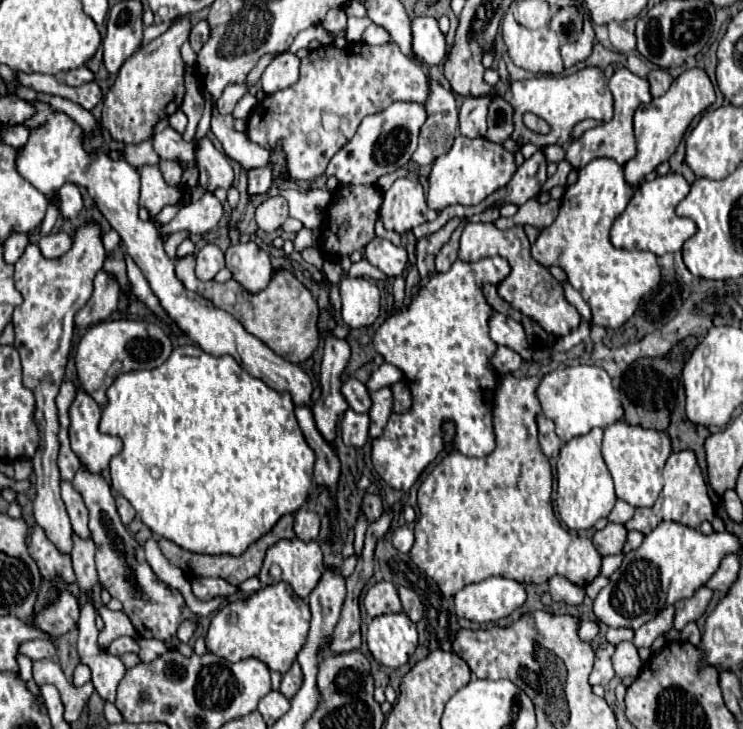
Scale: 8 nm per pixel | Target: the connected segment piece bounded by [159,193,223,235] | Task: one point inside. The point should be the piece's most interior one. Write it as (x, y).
(199, 217)

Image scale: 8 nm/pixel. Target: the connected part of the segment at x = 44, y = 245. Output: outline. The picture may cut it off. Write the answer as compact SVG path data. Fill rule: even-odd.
M61 231L41 237L41 241L39 241L39 249L41 249L43 257L47 257L47 259L63 257L63 253L67 253L67 249L71 249L71 245L73 245L73 239Z

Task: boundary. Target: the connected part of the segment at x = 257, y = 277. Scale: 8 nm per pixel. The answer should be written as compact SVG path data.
M255 243L231 245L225 253L227 269L233 273L233 279L247 291L259 293L267 289L275 273L267 251L259 249Z

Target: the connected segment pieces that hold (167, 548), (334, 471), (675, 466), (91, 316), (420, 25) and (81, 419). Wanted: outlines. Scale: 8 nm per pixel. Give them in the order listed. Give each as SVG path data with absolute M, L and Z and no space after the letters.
M283 515L269 533L265 533L261 539L257 539L255 543L251 543L249 549L243 555L239 555L239 557L233 557L233 555L197 555L197 553L191 553L191 551L185 551L185 549L177 547L169 539L159 539L159 549L167 557L167 561L173 563L175 567L179 567L187 577L217 577L217 579L227 581L229 585L241 585L243 581L247 581L249 577L255 577L259 573L259 569L263 565L265 551L273 543L277 543L281 539L293 539L293 537L295 537L295 531L293 531L293 515Z
M307 405L295 407L295 417L305 435L307 445L315 451L315 483L327 485L331 491L335 491L335 483L339 479L339 459L335 449L317 431L313 413Z
M679 451L679 453L671 453L671 457L667 459L667 465L663 469L663 491L659 501L655 503L655 507L643 507L643 509L635 509L635 515L631 521L625 523L625 527L631 531L641 531L641 533L651 533L659 521L677 521L681 525L687 525L691 529L699 529L699 525L703 521L713 521L715 518L715 509L709 493L707 493L707 485L703 479L703 473L697 465L695 453L693 451Z
M99 271L95 275L95 291L91 295L91 301L75 315L75 323L79 327L89 327L99 321L105 321L117 309L117 301L119 283L105 271Z
M415 17L411 21L411 51L413 59L427 67L443 61L447 55L447 45L435 17Z
M81 389L77 391L69 415L71 449L89 473L101 473L109 467L111 457L119 453L119 449L123 449L123 441L119 441L119 437L99 433L97 425L101 417L101 407Z

